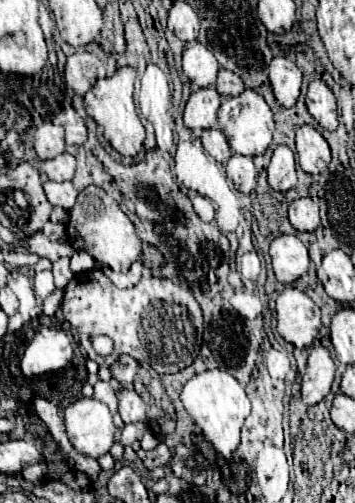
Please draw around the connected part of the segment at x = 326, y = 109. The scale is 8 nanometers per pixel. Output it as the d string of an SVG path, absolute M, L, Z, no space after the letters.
M312 81L306 93L308 113L328 131L336 131L338 113L336 113L336 97L324 81Z

